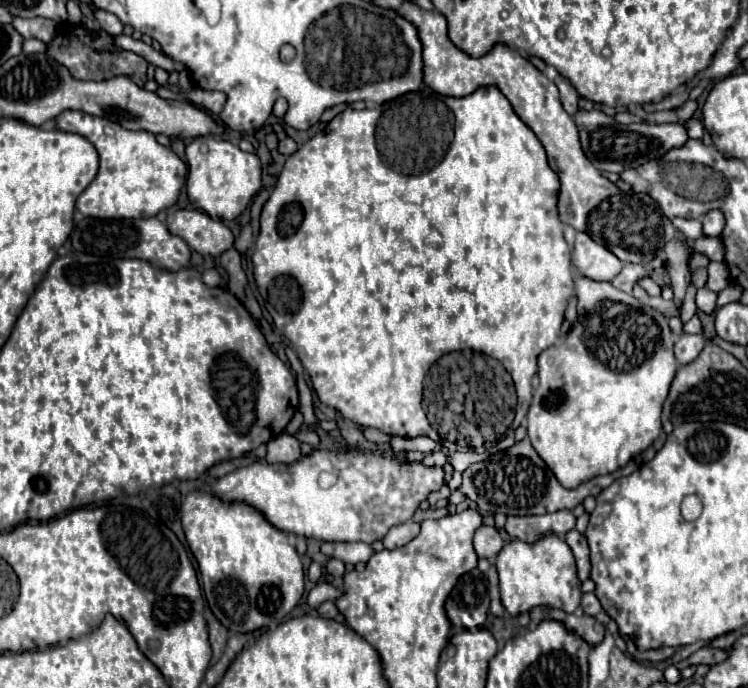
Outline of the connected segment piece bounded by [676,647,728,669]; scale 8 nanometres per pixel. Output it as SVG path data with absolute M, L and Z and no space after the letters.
M702 647L702 649L694 651L688 659L676 663L676 667L684 669L688 665L700 665L700 663L716 665L716 663L722 663L726 657L728 657L728 651L722 651L722 649L716 649L716 647Z

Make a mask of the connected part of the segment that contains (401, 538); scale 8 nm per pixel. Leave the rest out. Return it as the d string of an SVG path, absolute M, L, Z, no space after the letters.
M408 521L408 523L402 523L402 525L392 527L388 531L388 535L382 539L382 543L384 543L386 549L398 549L398 547L406 545L408 541L412 541L418 533L420 533L420 523Z

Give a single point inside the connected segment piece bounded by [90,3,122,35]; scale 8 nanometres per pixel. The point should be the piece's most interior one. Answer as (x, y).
(110, 23)

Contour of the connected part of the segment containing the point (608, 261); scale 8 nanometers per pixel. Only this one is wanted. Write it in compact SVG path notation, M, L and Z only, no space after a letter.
M576 233L572 263L578 275L588 277L592 281L612 281L624 265L604 245L594 243L588 233Z

